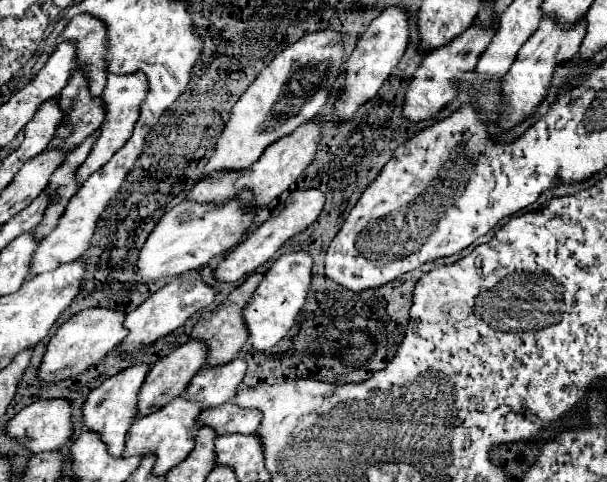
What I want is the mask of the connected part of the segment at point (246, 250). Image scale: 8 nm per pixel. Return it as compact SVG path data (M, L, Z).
M318 188L292 192L292 194L288 196L288 200L286 200L286 206L284 206L278 214L274 214L270 220L266 220L262 226L258 226L242 244L238 244L238 246L224 258L224 262L220 262L220 266L218 266L216 272L214 272L216 278L220 278L220 280L224 280L224 282L236 282L236 280L240 280L242 276L252 274L258 266L266 264L266 262L278 252L278 248L280 248L284 242L288 242L292 236L296 236L296 234L300 234L302 230L306 230L306 228L320 216L320 212L322 212L322 208L324 208L324 200L326 200L326 196L324 196L324 192L318 190Z

